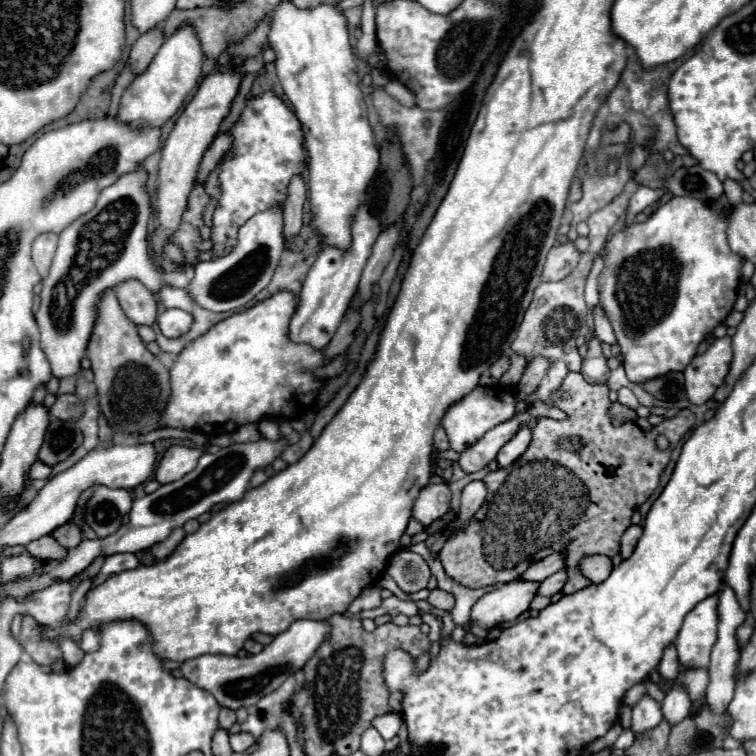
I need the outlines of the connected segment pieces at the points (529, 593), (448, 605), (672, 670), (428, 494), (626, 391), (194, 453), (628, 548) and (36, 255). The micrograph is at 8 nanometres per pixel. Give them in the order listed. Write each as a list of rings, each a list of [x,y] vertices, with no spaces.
[[[514,580],[508,584],[500,584],[472,606],[470,622],[478,624],[484,630],[490,630],[502,622],[512,622],[530,608],[536,590],[536,582]]]
[[[436,588],[436,590],[430,592],[428,602],[430,602],[432,606],[448,612],[448,610],[452,610],[452,606],[454,606],[454,596],[448,594],[448,592],[444,592],[444,590],[438,590],[438,588]]]
[[[670,644],[664,654],[662,654],[662,660],[658,664],[658,670],[660,670],[660,676],[664,680],[674,680],[678,670],[680,670],[680,662],[678,662],[678,654],[676,654],[676,646]]]
[[[446,482],[428,484],[420,490],[412,506],[412,518],[422,526],[430,526],[450,510],[450,488]]]
[[[620,388],[618,390],[618,402],[628,406],[628,408],[634,408],[634,410],[638,408],[638,400],[636,400],[636,396],[634,396],[634,392],[630,388]]]
[[[170,446],[162,456],[156,468],[156,480],[160,484],[168,484],[186,476],[192,468],[196,468],[198,458],[204,454],[200,448],[184,448],[184,446]]]
[[[630,526],[630,528],[622,534],[622,550],[620,550],[620,556],[622,556],[622,558],[632,556],[632,552],[634,552],[640,536],[642,536],[642,528],[640,528],[640,526]]]
[[[48,232],[44,236],[38,236],[32,244],[32,262],[36,264],[40,276],[48,274],[48,268],[52,264],[54,252],[56,252],[56,244],[58,244],[58,234]]]

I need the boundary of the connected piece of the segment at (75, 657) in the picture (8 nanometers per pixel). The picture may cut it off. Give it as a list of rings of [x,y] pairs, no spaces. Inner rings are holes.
[[[60,640],[60,650],[62,650],[62,654],[64,654],[64,662],[68,664],[68,666],[76,666],[76,664],[80,664],[80,660],[84,658],[84,652],[80,650],[80,646],[76,646],[72,640]]]

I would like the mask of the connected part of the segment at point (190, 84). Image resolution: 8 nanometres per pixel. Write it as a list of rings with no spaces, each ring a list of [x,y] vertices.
[[[188,24],[180,26],[160,46],[152,64],[142,74],[138,74],[132,80],[132,84],[126,88],[120,102],[118,120],[128,122],[136,128],[142,128],[144,124],[164,126],[180,110],[186,94],[198,86],[198,78],[202,74],[202,62],[204,62],[204,52],[200,48],[196,30]]]

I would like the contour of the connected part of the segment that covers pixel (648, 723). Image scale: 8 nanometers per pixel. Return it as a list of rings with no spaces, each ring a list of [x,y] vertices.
[[[644,694],[636,702],[636,706],[632,708],[632,730],[634,730],[634,734],[644,734],[646,730],[654,728],[660,720],[662,720],[660,704],[654,698],[650,698],[648,694]]]

